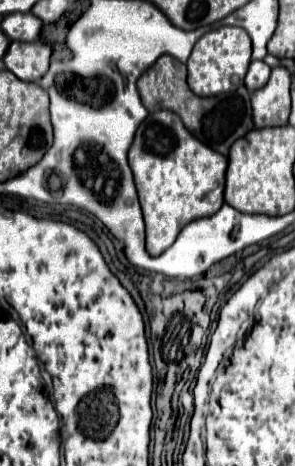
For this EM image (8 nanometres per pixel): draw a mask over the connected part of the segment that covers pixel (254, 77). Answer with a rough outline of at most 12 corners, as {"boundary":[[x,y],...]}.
{"boundary":[[252,62],[246,74],[250,92],[262,88],[270,78],[270,66]]}

